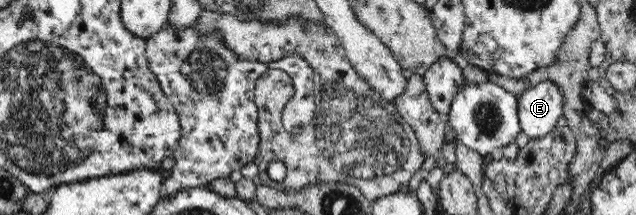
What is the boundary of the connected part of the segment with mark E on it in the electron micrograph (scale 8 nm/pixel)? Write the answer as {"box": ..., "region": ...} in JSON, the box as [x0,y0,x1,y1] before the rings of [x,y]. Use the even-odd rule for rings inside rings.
{"box":[518,81,564,139],"region":[[[551,81],[526,89],[518,97],[520,128],[529,139],[546,136],[564,116],[564,97]]]}

